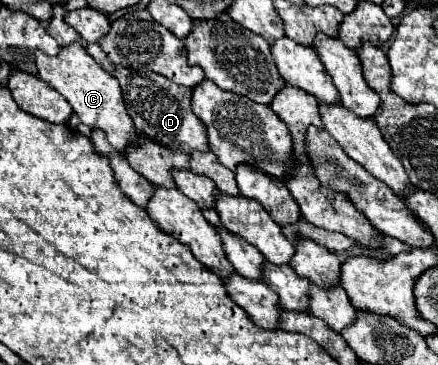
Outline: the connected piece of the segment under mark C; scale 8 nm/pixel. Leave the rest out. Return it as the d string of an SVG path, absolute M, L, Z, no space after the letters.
M69 43L69 45L61 47L59 55L45 55L43 51L37 49L35 65L37 65L39 77L71 103L73 111L79 115L79 119L85 125L89 125L91 129L105 131L109 143L115 149L119 149L123 153L123 147L127 147L127 143L135 141L137 133L135 133L131 117L125 111L119 81L95 63L95 59L85 51L85 47L81 43Z

